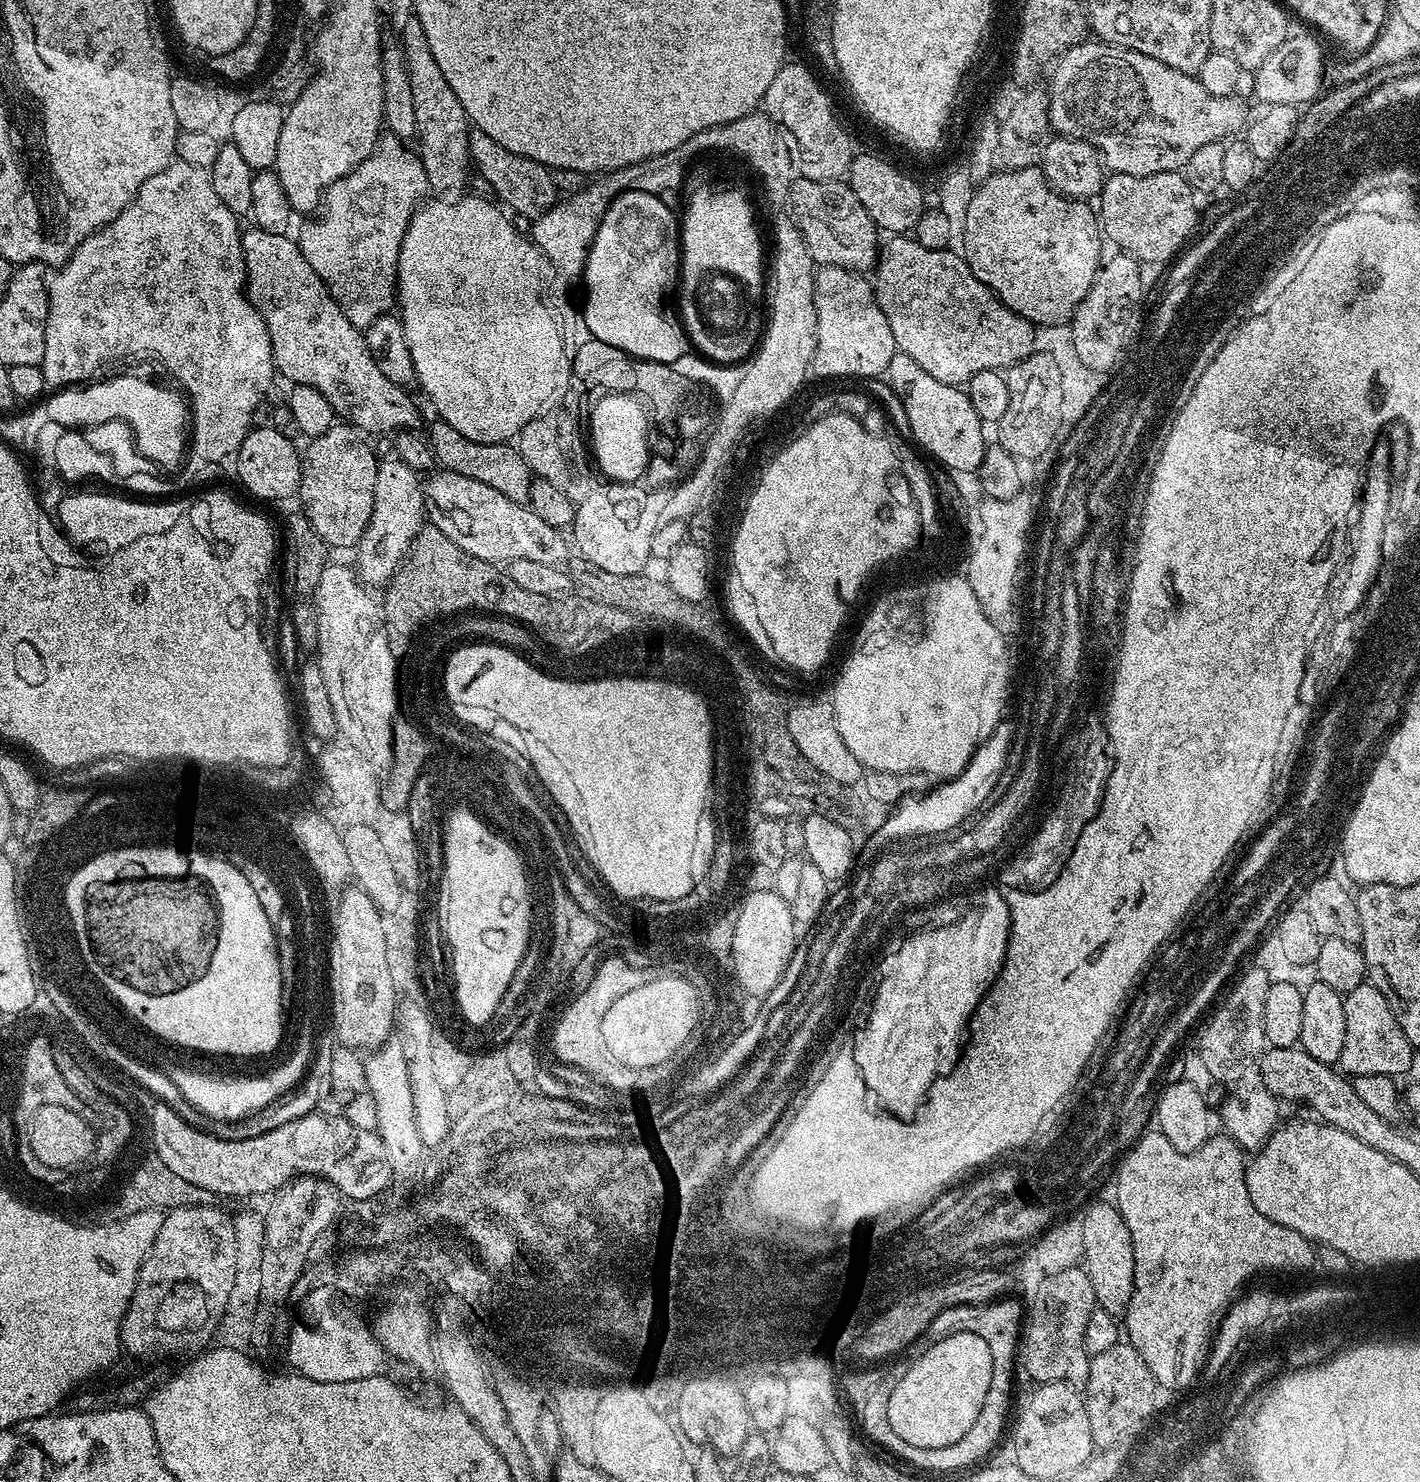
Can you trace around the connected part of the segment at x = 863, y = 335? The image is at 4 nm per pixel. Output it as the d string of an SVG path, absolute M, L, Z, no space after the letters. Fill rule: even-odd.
M823 265L816 272L814 304L818 320L854 320L850 324L844 324L852 330L848 332L850 340L844 340L844 352L849 355L844 359L842 368L858 368L858 356L862 352L862 380L872 380L887 373L888 369L884 364L890 364L898 349L889 323L877 304L873 285L864 279L866 278L861 273ZM846 346L849 346L849 349L846 349Z

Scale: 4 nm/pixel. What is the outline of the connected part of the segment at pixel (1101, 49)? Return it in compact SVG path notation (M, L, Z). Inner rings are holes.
M1088 38L1068 48L1055 61L1051 72L1052 85L1047 86L1046 93L1053 133L1093 144L1105 169L1113 173L1149 176L1181 171L1198 146L1231 137L1233 132L1245 127L1249 119L1248 108L1242 101L1232 96L1216 97L1208 93L1195 75L1174 70L1129 48L1105 44L1099 38Z

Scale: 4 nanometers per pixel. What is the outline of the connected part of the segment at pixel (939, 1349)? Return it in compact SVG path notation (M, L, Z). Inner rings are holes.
M973 1332L950 1334L927 1345L894 1387L889 1400L890 1427L910 1446L950 1446L974 1426L991 1385L990 1346Z

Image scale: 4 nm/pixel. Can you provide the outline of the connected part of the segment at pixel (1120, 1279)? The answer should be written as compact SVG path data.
M1115 1203L1092 1204L1085 1207L1082 1225L1085 1231L1083 1245L1088 1252L1088 1268L1091 1273L1090 1286L1094 1286L1096 1307L1115 1318L1123 1317L1134 1290L1134 1250L1130 1230L1116 1209Z

